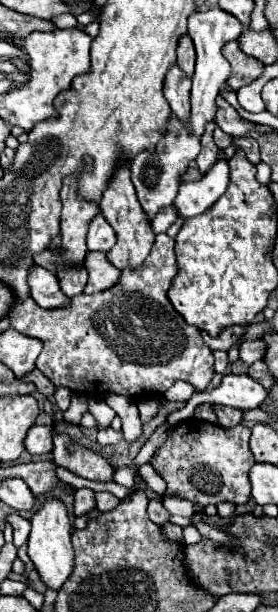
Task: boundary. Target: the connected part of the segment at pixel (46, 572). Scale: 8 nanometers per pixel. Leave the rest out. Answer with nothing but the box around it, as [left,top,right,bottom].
[28,501,74,591]

